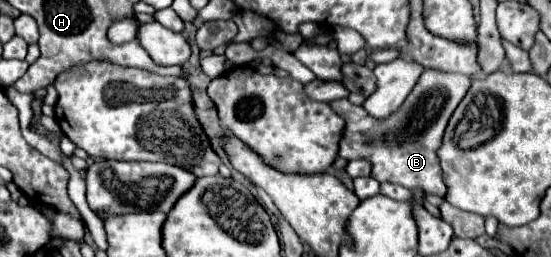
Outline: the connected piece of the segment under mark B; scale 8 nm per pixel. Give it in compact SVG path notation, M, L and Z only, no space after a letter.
M427 69L419 77L415 89L409 93L401 109L383 121L369 117L369 113L363 107L349 103L349 99L331 101L329 107L345 119L345 131L339 143L339 157L347 161L371 161L373 179L377 179L379 183L397 183L407 189L421 189L425 193L445 197L447 189L441 181L437 149L441 145L449 117L453 115L469 87L471 79L467 75Z

